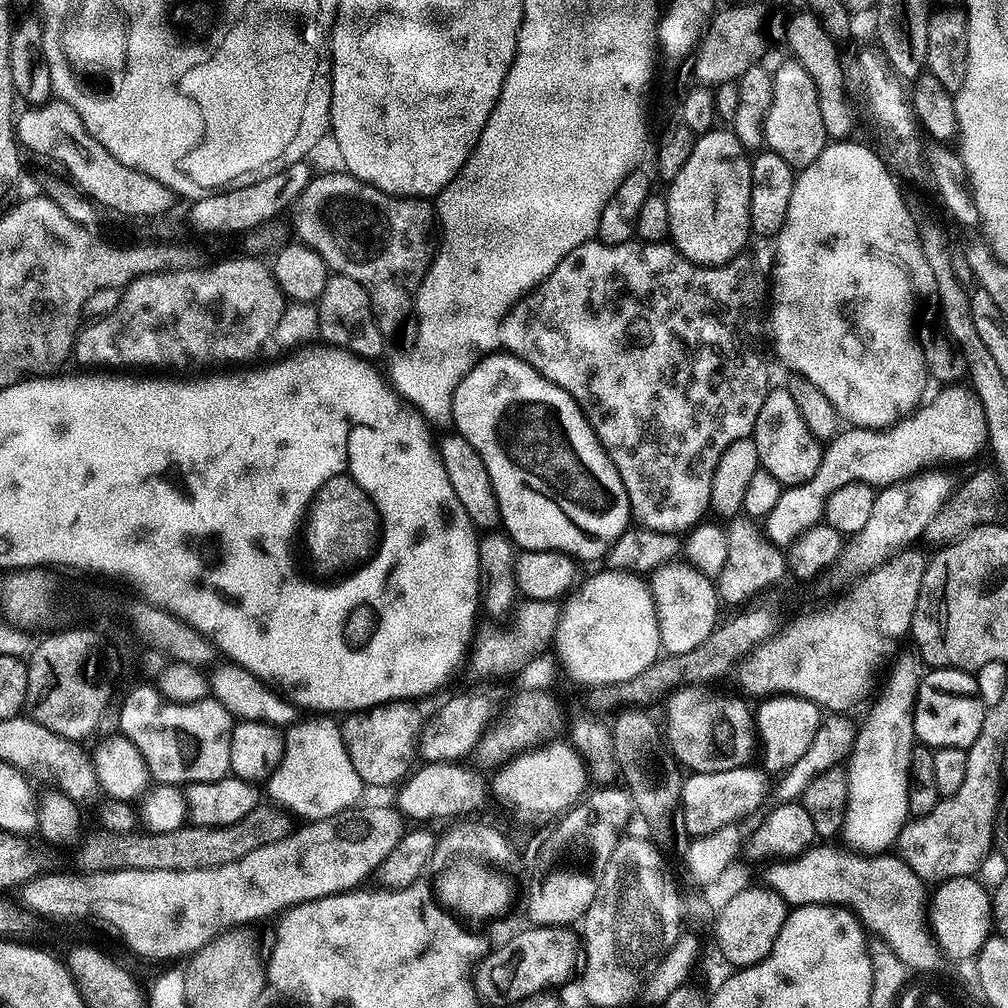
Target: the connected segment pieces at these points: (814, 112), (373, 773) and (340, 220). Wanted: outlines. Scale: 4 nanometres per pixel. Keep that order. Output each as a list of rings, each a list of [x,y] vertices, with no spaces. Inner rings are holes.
[[[788,58],[772,73],[774,98],[770,102],[770,114],[764,123],[764,142],[767,151],[778,154],[793,169],[805,168],[828,143],[826,126],[822,126],[822,110],[818,110],[818,90],[814,90],[814,78],[797,60]]]
[[[393,700],[391,704],[349,712],[343,717],[340,730],[346,752],[365,785],[372,787],[373,784],[376,788],[384,788],[387,784],[396,786],[413,771],[422,744],[422,716],[420,720],[416,706],[407,700]]]
[[[339,171],[340,172],[328,172],[325,176],[320,176],[320,174],[313,175],[311,182],[306,186],[306,190],[302,190],[302,194],[295,202],[294,211],[291,213],[291,216],[293,215],[292,224],[296,227],[295,239],[299,241],[299,243],[306,245],[310,250],[314,250],[318,253],[326,262],[328,269],[335,273],[335,275],[354,278],[367,290],[372,299],[372,308],[376,311],[376,320],[380,325],[400,324],[407,316],[409,319],[409,317],[413,315],[416,291],[420,289],[422,278],[426,274],[429,264],[432,263],[432,257],[434,255],[434,233],[438,228],[438,221],[433,205],[429,203],[427,199],[417,198],[415,196],[392,196],[389,192],[378,190],[373,184],[362,182],[357,176],[348,175],[347,171]]]

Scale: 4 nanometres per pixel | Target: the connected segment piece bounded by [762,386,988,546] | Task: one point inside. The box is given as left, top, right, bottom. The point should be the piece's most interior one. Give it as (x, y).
(952, 426)

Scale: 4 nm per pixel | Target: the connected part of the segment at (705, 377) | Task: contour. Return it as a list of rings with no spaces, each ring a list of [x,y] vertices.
[[[599,239],[588,240],[582,246],[570,250],[558,266],[537,288],[525,294],[504,316],[500,327],[500,343],[505,353],[525,360],[538,370],[554,386],[562,386],[578,402],[584,417],[590,422],[594,434],[602,442],[610,462],[626,486],[628,502],[632,507],[631,519],[639,527],[658,532],[684,534],[701,521],[700,516],[710,508],[710,482],[714,478],[714,466],[722,458],[722,450],[735,440],[747,440],[758,422],[758,410],[766,402],[770,391],[768,384],[768,360],[764,357],[766,344],[766,301],[770,296],[770,284],[760,273],[760,268],[748,254],[735,256],[729,264],[705,266],[694,264],[675,246],[668,242],[629,242],[627,244],[602,244]]]

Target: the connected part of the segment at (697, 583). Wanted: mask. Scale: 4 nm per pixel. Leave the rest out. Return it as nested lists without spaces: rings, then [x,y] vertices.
[[[680,563],[664,564],[650,576],[650,587],[658,618],[660,646],[670,656],[686,654],[686,650],[694,650],[694,646],[706,642],[706,638],[710,638],[718,623],[716,611],[722,608],[713,577],[704,575],[692,567],[691,563]]]

